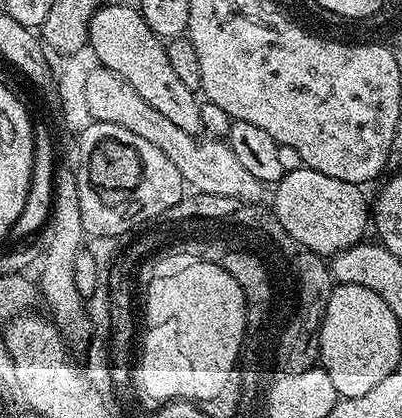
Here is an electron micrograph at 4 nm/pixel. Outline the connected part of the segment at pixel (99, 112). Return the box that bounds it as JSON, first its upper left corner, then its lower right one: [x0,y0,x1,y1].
[85,65,266,203]

